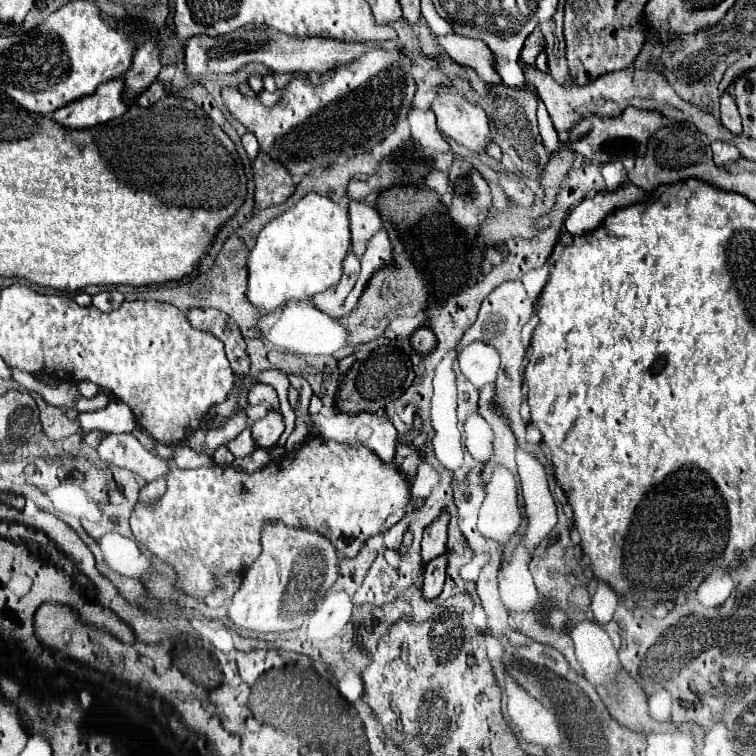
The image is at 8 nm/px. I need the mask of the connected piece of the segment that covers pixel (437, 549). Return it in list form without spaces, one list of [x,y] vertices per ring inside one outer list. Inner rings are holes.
[[[443,512],[439,516],[439,520],[431,522],[427,528],[425,528],[425,534],[423,534],[423,540],[421,540],[421,560],[423,560],[423,566],[429,564],[431,560],[435,560],[437,556],[441,556],[447,548],[447,520],[449,516]]]

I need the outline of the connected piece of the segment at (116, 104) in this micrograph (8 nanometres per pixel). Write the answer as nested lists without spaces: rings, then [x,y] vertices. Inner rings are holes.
[[[123,78],[101,84],[93,96],[85,96],[61,110],[53,112],[53,120],[65,130],[85,130],[97,124],[105,124],[127,112],[123,100]]]

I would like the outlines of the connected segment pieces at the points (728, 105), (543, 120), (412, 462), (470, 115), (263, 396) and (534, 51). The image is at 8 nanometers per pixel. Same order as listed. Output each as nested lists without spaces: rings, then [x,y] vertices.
[[[727,92],[721,96],[721,124],[731,134],[741,134],[741,118],[739,118],[739,112],[737,112],[733,98]]]
[[[539,104],[539,112],[537,112],[537,118],[539,118],[539,132],[541,132],[541,138],[543,138],[543,146],[545,150],[555,156],[559,152],[559,146],[561,146],[561,140],[559,140],[559,134],[553,130],[553,124],[551,124],[551,118],[545,110],[543,104]]]
[[[399,446],[395,452],[395,468],[405,476],[411,478],[411,474],[415,474],[417,466],[421,464],[421,456],[417,448],[411,446]]]
[[[439,88],[433,102],[433,112],[437,116],[437,128],[457,144],[463,144],[467,150],[481,154],[493,142],[489,130],[489,120],[481,106],[473,106],[463,96]]]
[[[255,384],[255,388],[251,388],[251,392],[249,392],[249,402],[251,404],[261,404],[267,410],[277,410],[279,412],[279,398],[277,398],[277,392],[271,386]]]
[[[537,28],[525,42],[523,46],[523,52],[521,52],[521,60],[529,66],[535,66],[535,58],[537,54],[545,48],[545,38],[543,38],[543,32]]]

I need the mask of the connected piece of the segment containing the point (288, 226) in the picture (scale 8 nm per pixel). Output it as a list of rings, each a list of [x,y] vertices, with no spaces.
[[[307,194],[291,210],[271,220],[247,258],[247,298],[263,314],[271,314],[291,300],[309,300],[333,286],[341,276],[341,262],[351,244],[349,212],[327,196]]]

